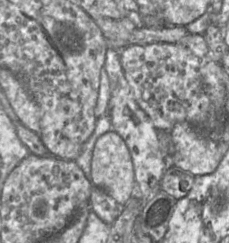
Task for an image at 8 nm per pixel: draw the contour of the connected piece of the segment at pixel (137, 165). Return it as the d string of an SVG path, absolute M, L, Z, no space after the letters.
M108 47L105 54L104 66L100 70L100 85L94 114L96 125L89 139L84 143L80 155L75 162L85 176L91 177L91 160L96 140L104 133L114 130L125 141L133 163L136 194L142 201L155 196L160 190L160 181L169 165L168 159L160 148L159 131L155 128L150 117L140 108L135 100L133 91L125 78L121 66L119 51Z

